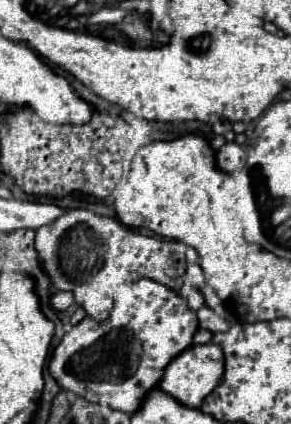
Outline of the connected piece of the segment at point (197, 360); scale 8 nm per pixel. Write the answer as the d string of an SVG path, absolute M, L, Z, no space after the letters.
M208 342L208 344L192 344L186 350L182 350L166 368L164 376L158 382L158 388L182 402L184 406L198 408L202 400L220 384L224 372L224 354L218 344Z

